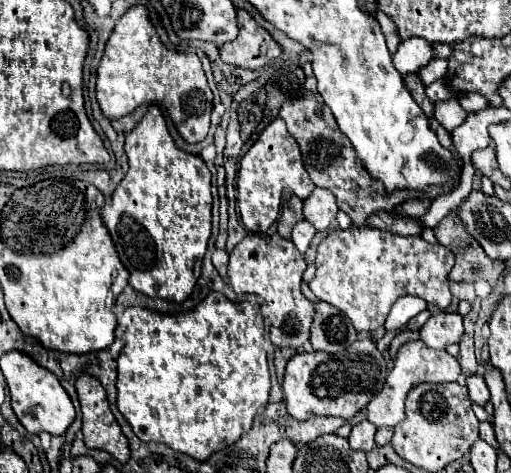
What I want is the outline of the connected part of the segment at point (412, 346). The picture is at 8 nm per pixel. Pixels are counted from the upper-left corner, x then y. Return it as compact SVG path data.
M420 339L418 341L408 341L404 343L394 359L394 369L390 371L384 389L378 393L378 397L374 397L368 407L366 407L366 417L376 425L390 425L394 427L398 421L402 421L404 417L404 401L410 389L414 389L420 383L448 383L448 381L456 381L460 375L460 363L456 357L448 355L446 351L438 351L438 349L430 349L426 347Z

